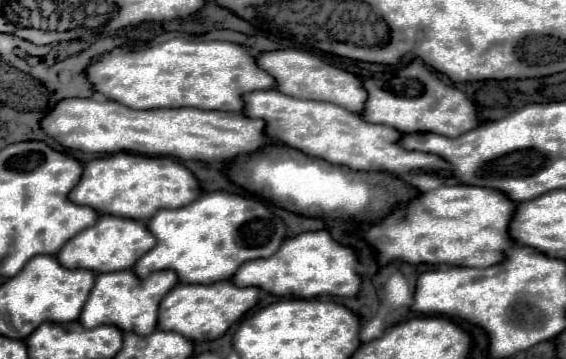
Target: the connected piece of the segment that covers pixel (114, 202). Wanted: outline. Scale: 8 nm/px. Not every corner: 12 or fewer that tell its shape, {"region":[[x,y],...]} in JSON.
{"region":[[170,157],[84,163],[68,193],[100,215],[146,223],[200,193]]}

